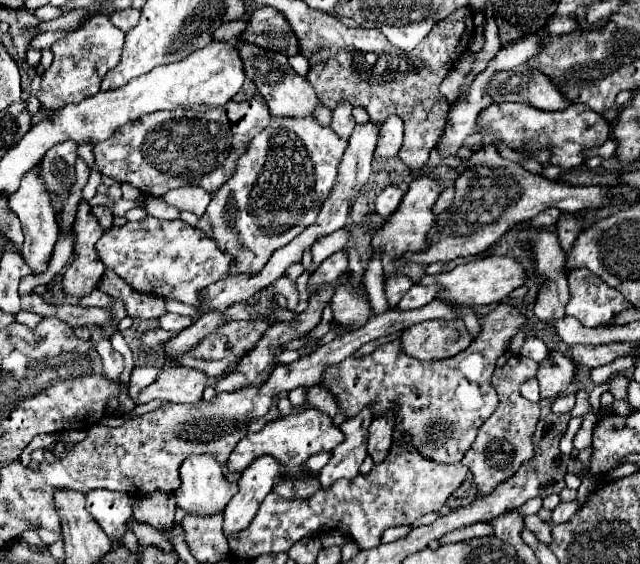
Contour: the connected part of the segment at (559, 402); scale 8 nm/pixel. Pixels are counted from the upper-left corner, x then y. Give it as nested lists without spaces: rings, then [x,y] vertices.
[[[569,394],[569,396],[559,396],[559,398],[555,398],[553,404],[551,404],[551,408],[563,408],[563,410],[561,410],[563,414],[571,412],[573,406],[575,406],[575,396],[573,396],[573,394]]]

